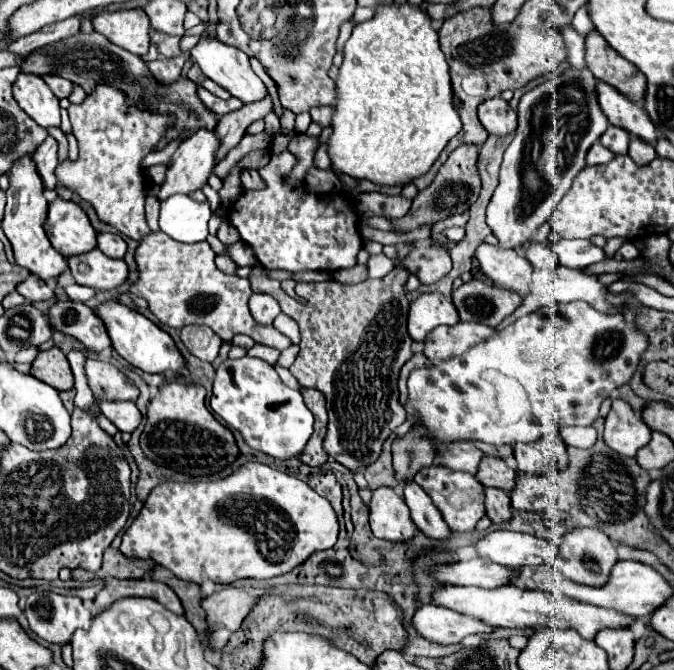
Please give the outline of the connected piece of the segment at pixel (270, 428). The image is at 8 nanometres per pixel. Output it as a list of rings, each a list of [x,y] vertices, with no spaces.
[[[244,356],[240,360],[224,360],[216,370],[210,406],[230,428],[240,430],[254,450],[274,458],[298,456],[312,434],[314,416],[306,408],[302,394],[288,388],[274,366],[260,358]]]

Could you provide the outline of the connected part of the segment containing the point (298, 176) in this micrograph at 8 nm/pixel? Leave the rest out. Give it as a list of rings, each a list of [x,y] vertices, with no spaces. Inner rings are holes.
[[[296,134],[294,140],[290,142],[288,150],[292,154],[296,154],[296,158],[298,158],[298,164],[294,166],[294,170],[290,174],[290,180],[302,182],[306,172],[308,172],[308,168],[314,166],[314,156],[316,156],[316,150],[318,150],[318,136]]]

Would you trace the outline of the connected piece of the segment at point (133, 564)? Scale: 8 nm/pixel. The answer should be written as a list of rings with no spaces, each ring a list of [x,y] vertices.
[[[116,548],[104,550],[104,560],[102,568],[98,572],[86,572],[86,570],[72,570],[72,578],[78,582],[88,582],[94,578],[146,578],[148,570],[154,566],[152,560],[138,560],[138,558],[128,558]]]

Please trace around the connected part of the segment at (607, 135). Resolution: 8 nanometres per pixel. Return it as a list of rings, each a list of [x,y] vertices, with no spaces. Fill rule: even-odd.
[[[612,124],[600,136],[600,144],[604,144],[614,154],[626,154],[628,152],[628,140],[630,140],[628,134],[624,134],[624,130],[620,130],[618,126],[612,126]]]

